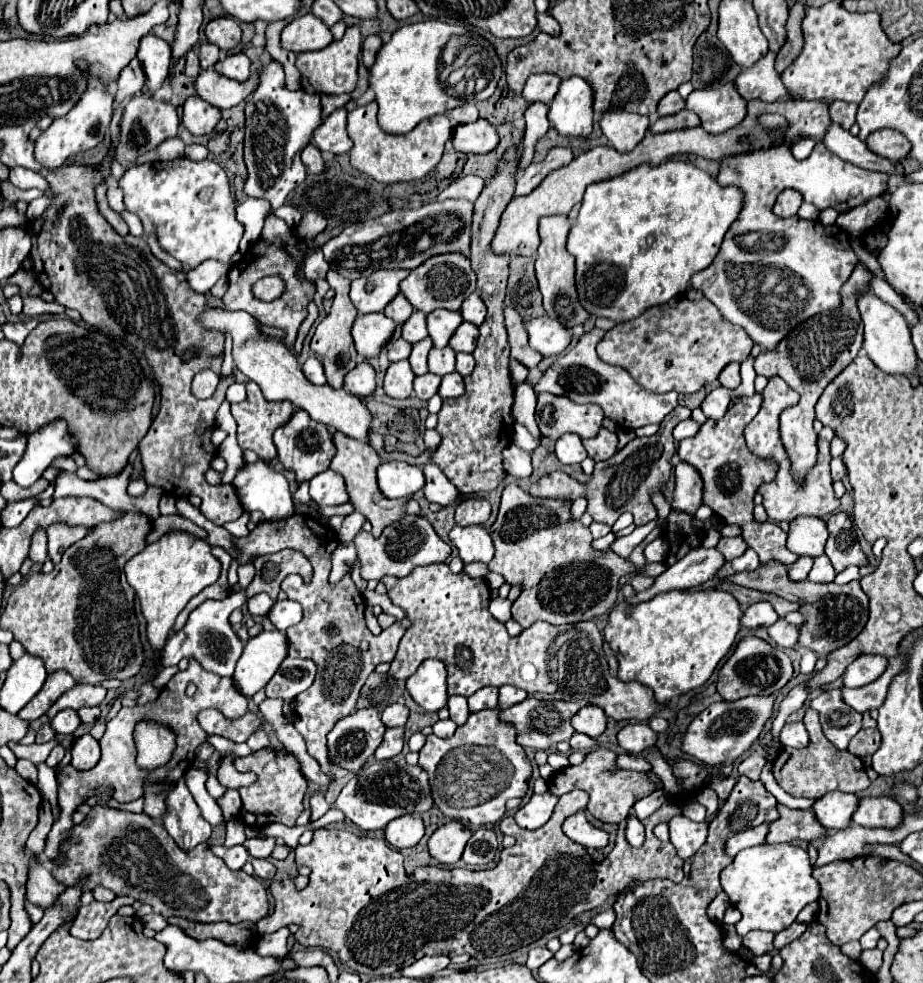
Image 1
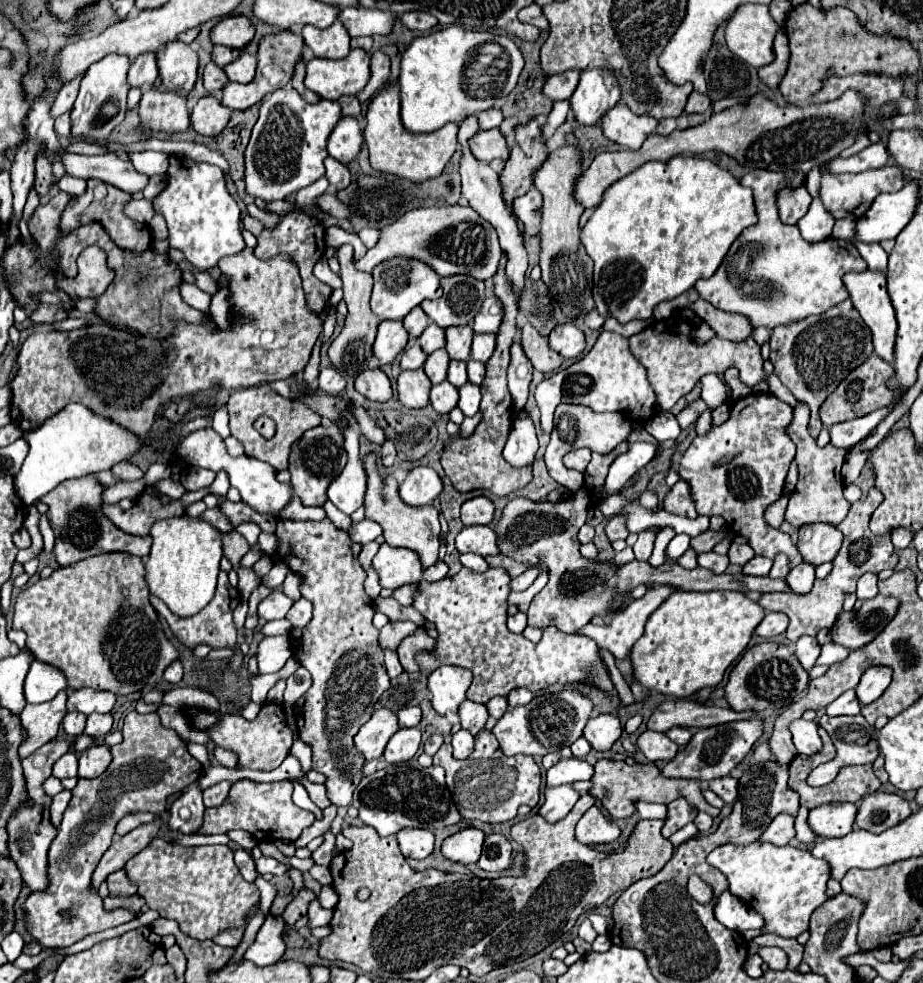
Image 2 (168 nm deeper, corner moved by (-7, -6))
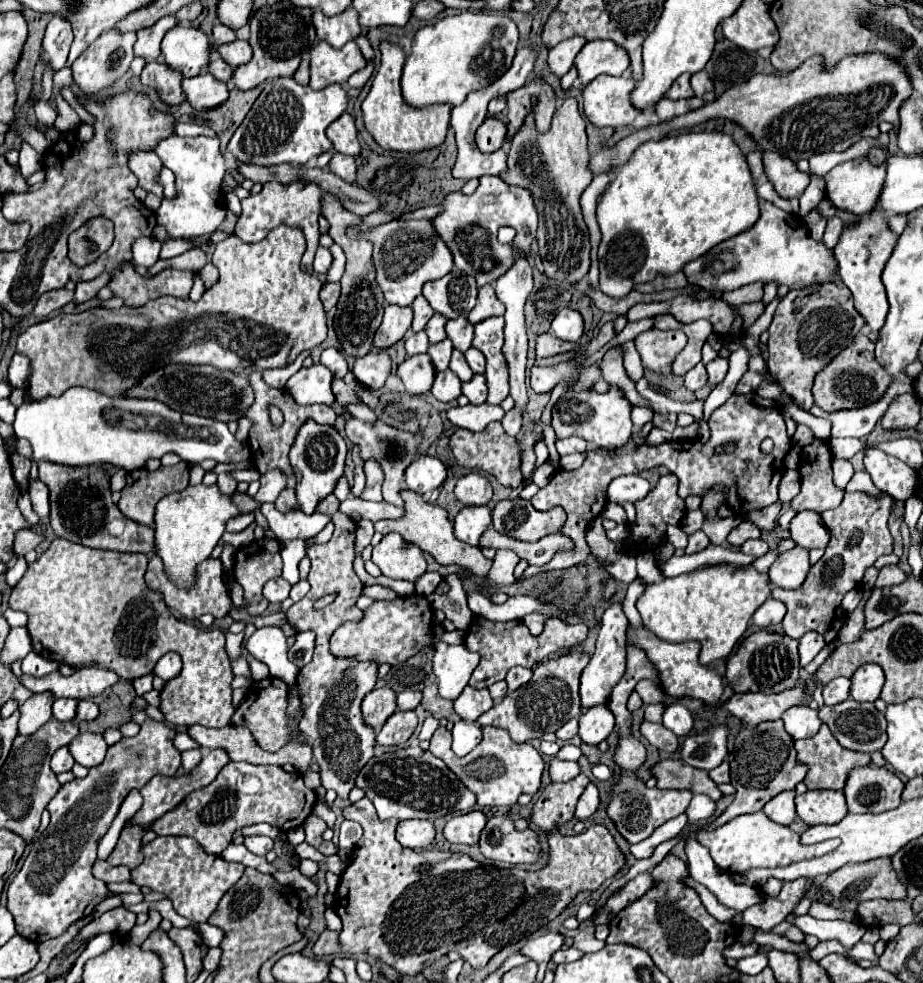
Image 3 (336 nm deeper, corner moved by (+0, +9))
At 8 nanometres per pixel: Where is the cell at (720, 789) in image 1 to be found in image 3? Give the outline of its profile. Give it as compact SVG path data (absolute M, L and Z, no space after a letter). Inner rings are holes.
M724 760L718 768L712 768L708 774L710 774L710 778L712 778L716 784L730 782L730 768L728 768L728 762L726 762L726 760Z

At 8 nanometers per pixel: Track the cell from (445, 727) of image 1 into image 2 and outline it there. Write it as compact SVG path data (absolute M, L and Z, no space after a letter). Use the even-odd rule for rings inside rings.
M461 729L453 735L451 745L453 745L453 757L455 759L467 759L475 749L475 737L469 731Z

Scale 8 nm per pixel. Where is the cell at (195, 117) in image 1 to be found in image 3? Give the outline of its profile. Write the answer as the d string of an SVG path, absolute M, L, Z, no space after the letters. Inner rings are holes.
M212 74L182 80L182 90L194 110L216 108L228 98L228 84L214 78Z

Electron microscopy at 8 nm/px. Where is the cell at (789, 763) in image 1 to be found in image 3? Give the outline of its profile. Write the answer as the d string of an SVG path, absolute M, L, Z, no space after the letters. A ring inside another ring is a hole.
M822 724L820 732L812 738L806 738L806 740L794 740L794 748L798 752L798 762L800 764L806 764L808 766L808 774L806 778L802 780L810 790L812 788L818 788L818 790L824 790L824 788L830 788L830 790L842 790L846 786L846 776L850 774L850 770L854 768L862 768L862 766L868 766L870 764L870 754L864 754L864 752L854 752L854 750L846 750L838 744L838 740L832 736L830 728L826 724Z

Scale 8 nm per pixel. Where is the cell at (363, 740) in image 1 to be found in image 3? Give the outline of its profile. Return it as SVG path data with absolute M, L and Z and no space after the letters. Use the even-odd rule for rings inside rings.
M376 688L370 694L366 694L362 702L362 718L364 724L380 730L388 716L392 716L396 710L396 694L390 688Z

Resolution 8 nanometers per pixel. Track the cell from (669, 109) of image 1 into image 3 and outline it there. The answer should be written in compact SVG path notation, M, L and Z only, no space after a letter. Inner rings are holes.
M702 70L702 72L698 72L698 74L694 74L692 76L692 80L690 80L690 84L692 84L692 90L694 90L694 94L698 96L698 98L702 98L702 94L704 92L710 92L714 86L712 86L712 80L708 78L708 74Z

